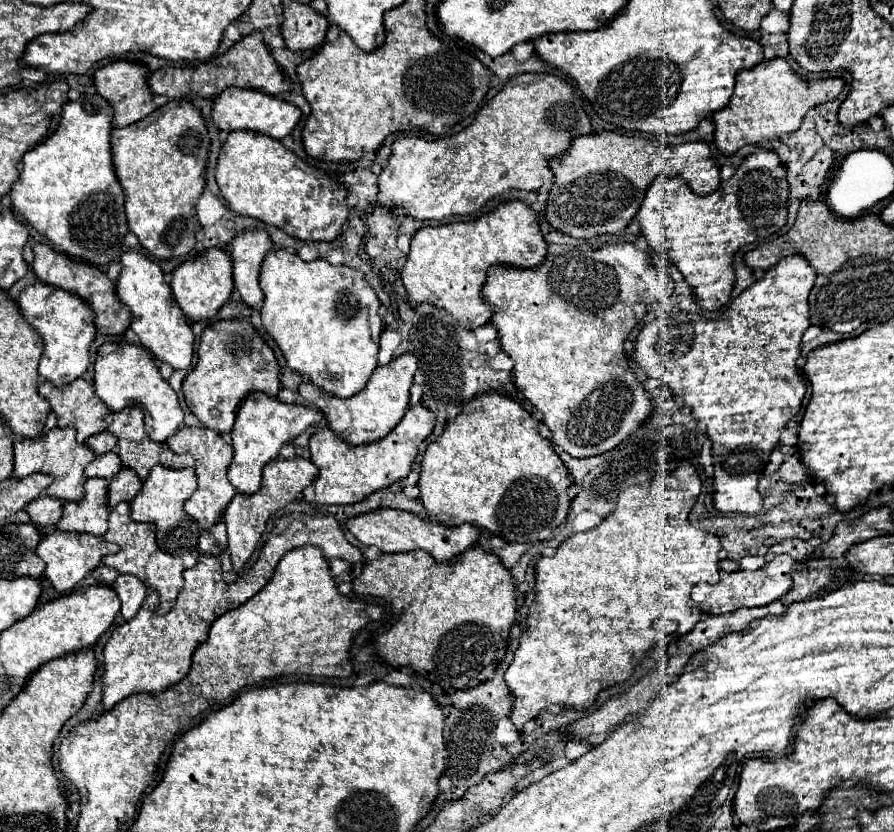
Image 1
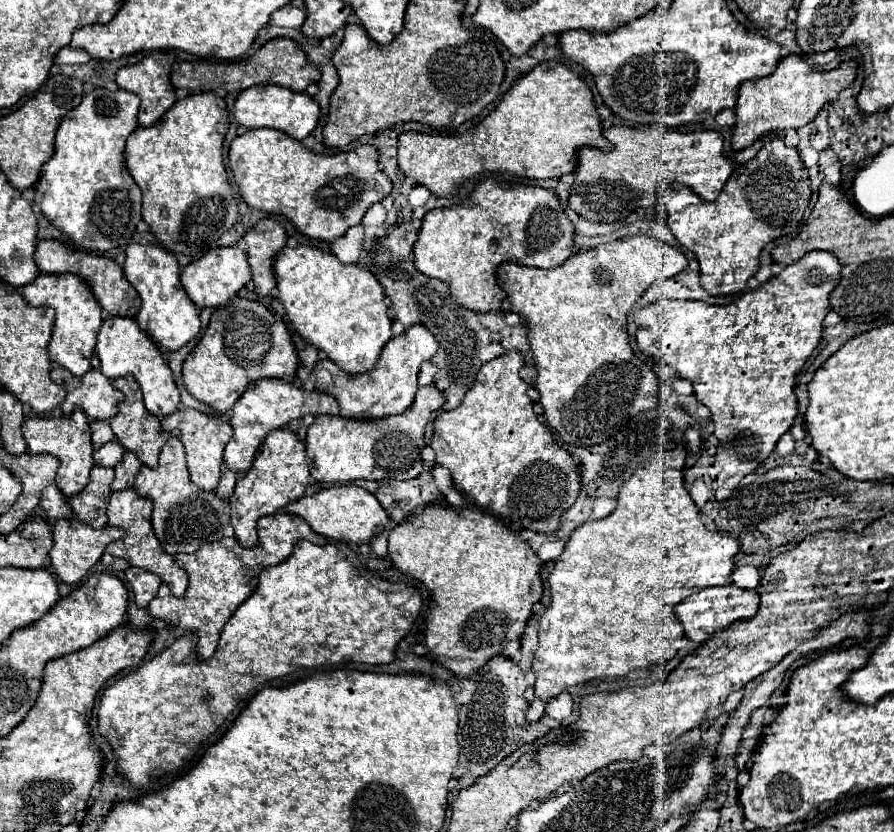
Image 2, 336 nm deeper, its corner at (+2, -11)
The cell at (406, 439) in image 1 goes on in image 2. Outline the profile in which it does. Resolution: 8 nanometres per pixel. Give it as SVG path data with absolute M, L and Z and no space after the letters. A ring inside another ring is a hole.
M435 385L419 387L413 405L401 413L383 419L345 419L345 417L315 417L307 429L307 459L311 461L311 477L317 483L347 483L355 479L413 479L423 471L421 449L425 447L425 425L431 413L439 411L445 403L441 391Z

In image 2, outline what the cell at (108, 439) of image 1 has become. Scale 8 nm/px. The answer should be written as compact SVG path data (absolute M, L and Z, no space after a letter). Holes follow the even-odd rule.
M103 419L103 421L91 421L91 441L93 441L95 449L103 447L105 443L109 443L113 439L115 439L115 435L113 435L111 425L109 425L107 419Z

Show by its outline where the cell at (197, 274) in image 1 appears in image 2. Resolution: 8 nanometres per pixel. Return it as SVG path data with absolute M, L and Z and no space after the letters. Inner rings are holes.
M213 247L209 253L189 263L181 271L181 285L185 287L185 293L201 309L227 305L249 281L251 281L251 269L247 263L247 255L239 247Z

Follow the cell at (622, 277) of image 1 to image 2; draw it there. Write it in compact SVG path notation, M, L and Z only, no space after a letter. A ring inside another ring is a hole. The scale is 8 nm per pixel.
M633 235L633 237L625 237L621 241L599 245L595 249L589 249L587 253L575 253L563 265L553 267L553 269L533 269L533 267L515 265L515 263L503 263L497 269L497 283L507 293L509 301L511 301L511 311L517 313L521 319L525 319L525 327L527 327L527 335L529 335L529 345L531 345L531 353L533 353L533 359L535 359L535 369L537 369L535 387L537 387L537 391L541 395L539 403L545 409L545 419L547 419L549 427L559 435L561 443L569 443L569 445L577 445L577 447L599 445L599 443L607 441L609 437L613 437L619 431L619 427L625 425L625 421L629 421L637 413L657 407L657 389L659 389L659 383L657 383L657 377L655 377L653 369L633 355L633 349L629 345L629 333L627 333L627 313L639 301L639 297L649 289L649 285L653 285L659 279L675 277L685 267L687 267L687 259L685 259L685 255L679 249L675 249L675 247L663 243L663 241L657 241L653 237L647 237L647 235Z

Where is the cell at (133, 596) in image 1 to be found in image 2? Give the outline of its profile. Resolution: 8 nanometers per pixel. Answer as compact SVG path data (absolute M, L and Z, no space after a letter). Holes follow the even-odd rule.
M129 567L125 571L125 577L135 593L135 603L137 607L145 609L149 605L149 601L155 597L159 585L161 585L161 579L149 571L143 571L143 569L137 569L137 567Z

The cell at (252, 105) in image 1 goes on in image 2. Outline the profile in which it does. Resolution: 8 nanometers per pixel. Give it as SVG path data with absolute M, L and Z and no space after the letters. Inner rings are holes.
M265 85L265 87L253 87L241 91L235 101L233 115L235 121L245 129L259 129L259 127L279 129L289 137L301 141L315 129L319 121L319 105L307 93L295 93L295 91L287 91L285 87Z

